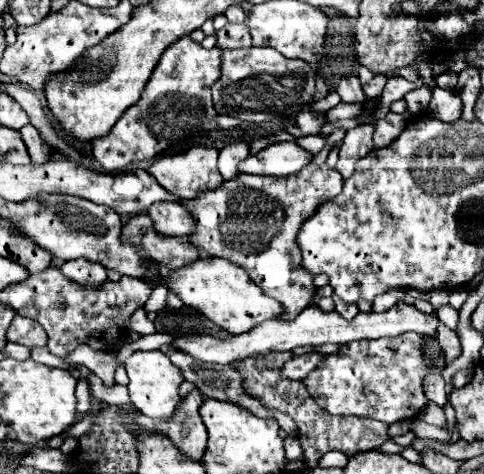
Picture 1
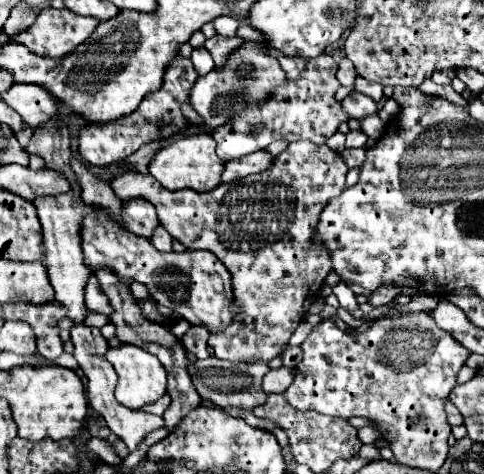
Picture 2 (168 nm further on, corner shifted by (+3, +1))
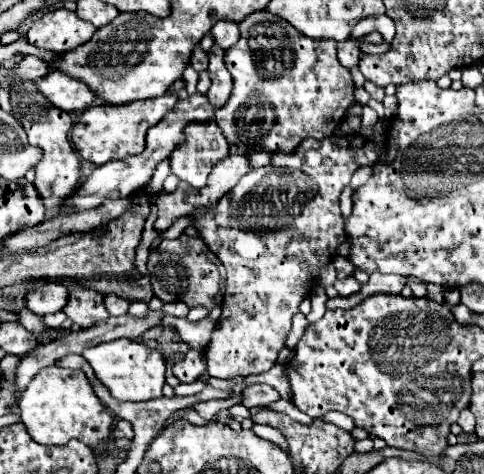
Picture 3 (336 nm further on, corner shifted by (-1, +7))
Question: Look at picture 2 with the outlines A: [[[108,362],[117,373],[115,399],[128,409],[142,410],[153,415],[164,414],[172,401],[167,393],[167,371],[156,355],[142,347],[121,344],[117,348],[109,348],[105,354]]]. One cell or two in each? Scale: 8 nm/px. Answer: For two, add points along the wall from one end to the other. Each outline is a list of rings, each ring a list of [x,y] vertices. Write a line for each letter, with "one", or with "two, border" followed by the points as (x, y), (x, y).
A: two, border (166, 393), (158, 400), (145, 405), (141, 409)

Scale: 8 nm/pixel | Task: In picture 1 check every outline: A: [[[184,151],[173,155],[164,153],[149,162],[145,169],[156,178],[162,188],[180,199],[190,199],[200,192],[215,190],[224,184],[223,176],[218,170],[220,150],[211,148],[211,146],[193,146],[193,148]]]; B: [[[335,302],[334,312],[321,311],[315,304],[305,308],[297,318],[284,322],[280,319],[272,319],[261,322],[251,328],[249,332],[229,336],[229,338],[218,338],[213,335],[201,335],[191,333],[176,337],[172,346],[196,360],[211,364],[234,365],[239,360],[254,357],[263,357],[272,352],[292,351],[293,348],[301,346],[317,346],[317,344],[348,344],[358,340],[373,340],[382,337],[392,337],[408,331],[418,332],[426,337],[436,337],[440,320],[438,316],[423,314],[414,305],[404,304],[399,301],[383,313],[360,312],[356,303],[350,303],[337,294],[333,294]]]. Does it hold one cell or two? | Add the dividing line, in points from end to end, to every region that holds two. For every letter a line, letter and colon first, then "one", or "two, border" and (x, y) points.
A: one
B: two, border (335, 311), (346, 319), (352, 319), (359, 311)

